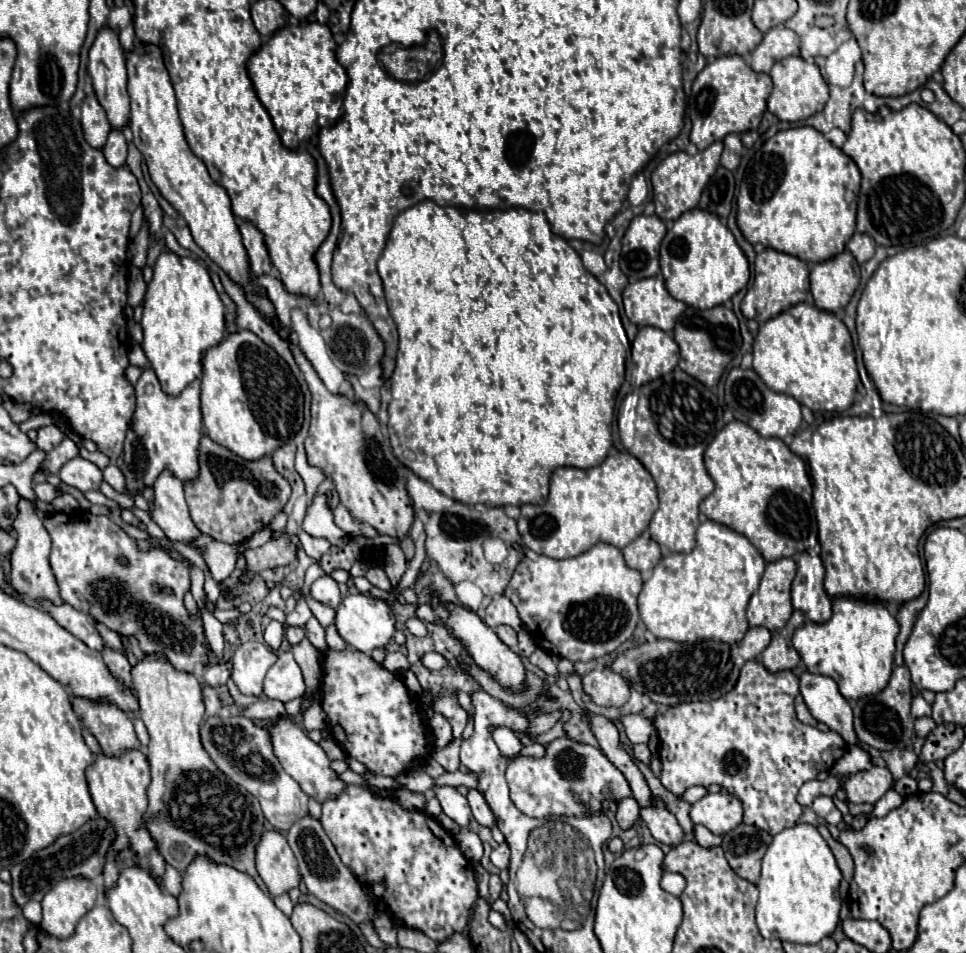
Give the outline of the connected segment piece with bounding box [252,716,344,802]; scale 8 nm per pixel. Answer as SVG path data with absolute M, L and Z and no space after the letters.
M280 716L280 718L254 718L252 720L258 728L264 728L270 732L270 740L272 740L272 748L276 758L280 760L280 764L284 766L284 770L300 784L300 788L308 794L314 796L318 802L324 802L336 794L342 792L344 782L338 780L338 774L330 770L330 760L324 754L324 750L312 742L308 738L308 734L288 716Z

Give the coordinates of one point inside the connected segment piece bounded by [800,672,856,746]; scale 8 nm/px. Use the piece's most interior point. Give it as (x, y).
(821, 694)

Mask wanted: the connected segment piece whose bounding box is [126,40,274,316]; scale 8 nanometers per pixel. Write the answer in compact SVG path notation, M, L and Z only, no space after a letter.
M134 42L134 48L126 52L126 68L128 68L128 94L132 100L132 114L130 114L130 128L134 134L134 144L142 152L148 174L160 194L174 206L174 210L188 222L188 228L196 240L196 244L226 272L232 280L246 286L248 298L254 306L270 316L272 304L262 298L262 290L256 290L248 278L248 258L240 240L240 232L236 226L236 218L230 210L230 198L226 190L212 182L204 162L194 156L190 150L182 122L176 110L174 88L170 84L162 52L156 44L150 42Z

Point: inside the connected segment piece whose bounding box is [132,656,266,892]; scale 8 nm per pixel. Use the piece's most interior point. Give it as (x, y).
(194, 810)

